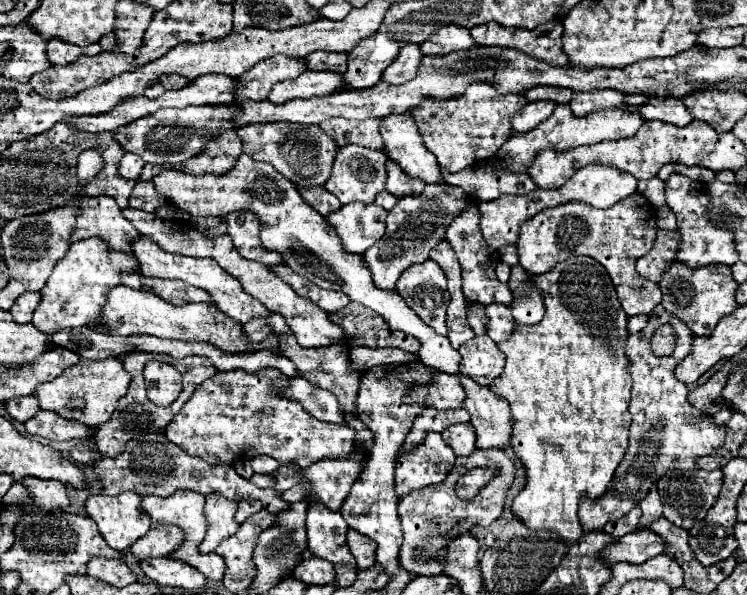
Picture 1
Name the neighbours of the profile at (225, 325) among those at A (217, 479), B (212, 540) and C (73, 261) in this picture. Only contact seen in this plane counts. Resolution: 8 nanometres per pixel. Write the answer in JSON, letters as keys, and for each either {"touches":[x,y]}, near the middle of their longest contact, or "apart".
{"A":"apart","B":"apart","C":{"touches":[103,304]}}

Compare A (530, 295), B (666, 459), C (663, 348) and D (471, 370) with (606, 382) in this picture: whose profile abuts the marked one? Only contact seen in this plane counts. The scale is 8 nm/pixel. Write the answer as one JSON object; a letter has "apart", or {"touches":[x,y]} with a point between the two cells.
{"A":{"touches":[543,306]},"B":{"touches":[625,448]},"C":"apart","D":{"touches":[503,364]}}

